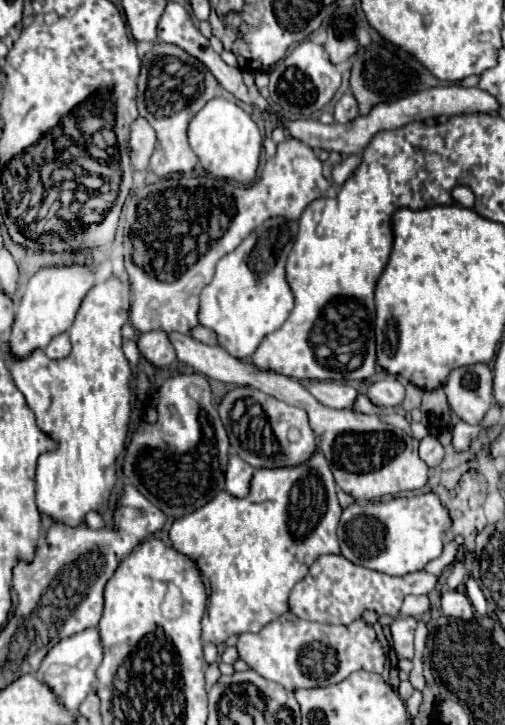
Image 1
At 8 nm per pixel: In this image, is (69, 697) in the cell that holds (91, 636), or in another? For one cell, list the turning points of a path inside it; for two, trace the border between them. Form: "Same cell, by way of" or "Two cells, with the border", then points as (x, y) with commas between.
Same cell, by way of (93, 663), (77, 689)

